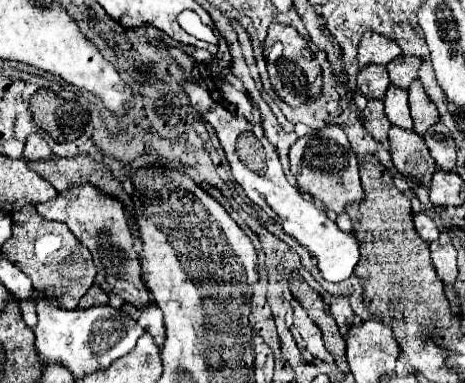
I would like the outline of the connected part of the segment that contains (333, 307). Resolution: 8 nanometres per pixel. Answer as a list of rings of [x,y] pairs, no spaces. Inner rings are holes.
[[[345,295],[335,297],[335,299],[329,303],[329,311],[331,311],[331,315],[335,317],[335,321],[337,321],[341,333],[343,333],[345,329],[349,329],[349,325],[351,325],[353,319],[355,319],[355,313],[353,313],[353,309],[351,309],[351,305],[349,305],[349,299],[347,299]]]

